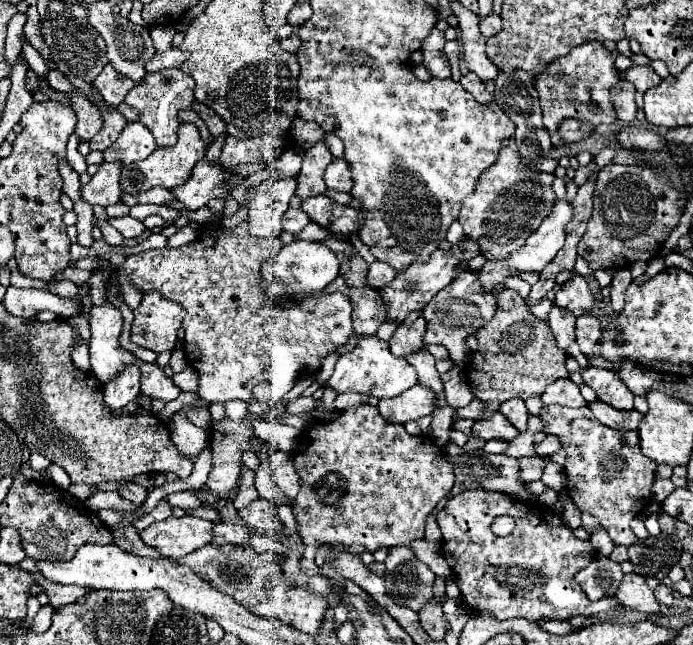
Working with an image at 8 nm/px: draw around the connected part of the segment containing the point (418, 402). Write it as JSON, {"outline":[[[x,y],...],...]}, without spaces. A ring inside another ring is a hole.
{"outline":[[[415,384],[407,392],[395,398],[381,398],[377,404],[379,414],[391,424],[405,424],[409,420],[419,420],[421,416],[433,414],[431,392],[421,384]]]}

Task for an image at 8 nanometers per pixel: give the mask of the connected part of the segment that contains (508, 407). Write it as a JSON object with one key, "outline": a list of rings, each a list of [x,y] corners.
{"outline":[[[511,398],[507,402],[501,404],[499,408],[505,418],[519,430],[519,432],[525,432],[527,430],[527,420],[529,420],[529,410],[525,406],[525,402],[521,398]]]}

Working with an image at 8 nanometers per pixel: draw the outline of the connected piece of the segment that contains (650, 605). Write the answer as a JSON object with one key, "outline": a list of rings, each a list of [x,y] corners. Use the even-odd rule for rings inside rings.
{"outline":[[[637,574],[623,576],[615,598],[619,600],[621,606],[637,610],[637,612],[645,612],[647,616],[655,616],[661,612],[661,606],[655,600],[653,590],[647,586],[645,578],[637,576]]]}

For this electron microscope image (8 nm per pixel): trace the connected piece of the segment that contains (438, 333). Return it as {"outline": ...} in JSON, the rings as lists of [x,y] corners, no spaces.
{"outline":[[[471,268],[461,270],[461,274],[451,282],[443,292],[437,292],[435,300],[423,308],[423,316],[427,320],[427,332],[425,332],[425,344],[441,344],[449,350],[451,360],[455,360],[457,366],[465,368],[471,362],[471,348],[467,346],[467,338],[477,334],[477,330],[489,322],[495,316],[497,298],[487,292],[477,274]]]}

